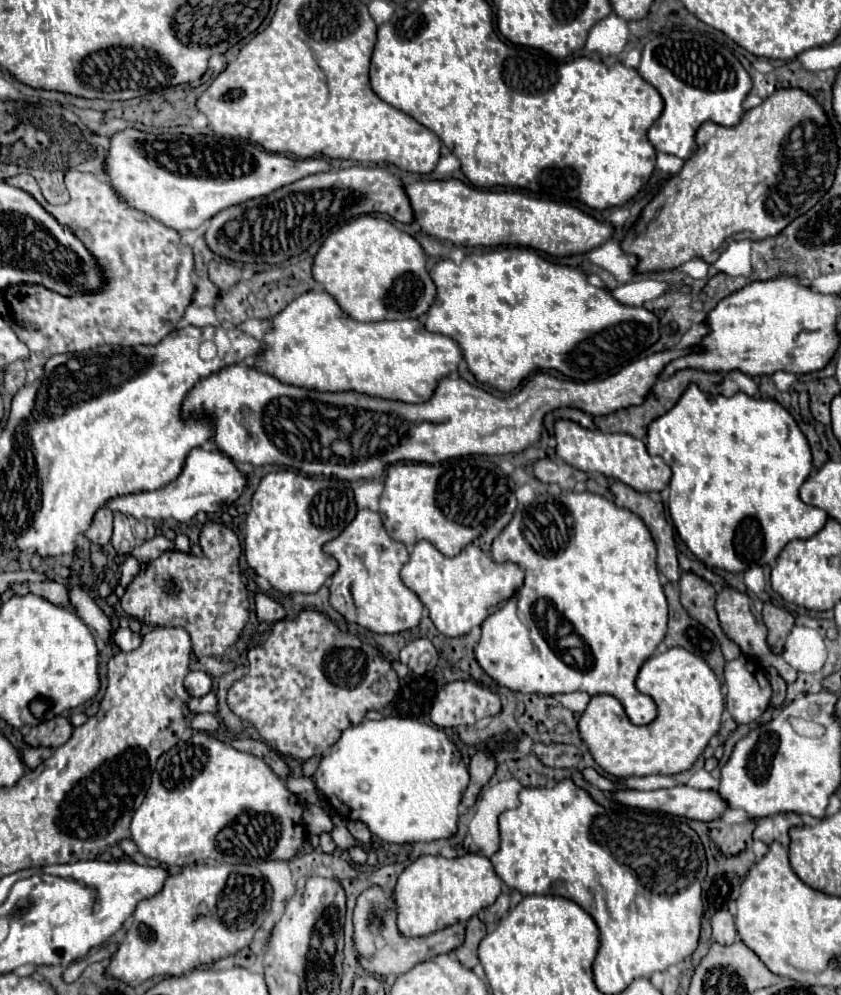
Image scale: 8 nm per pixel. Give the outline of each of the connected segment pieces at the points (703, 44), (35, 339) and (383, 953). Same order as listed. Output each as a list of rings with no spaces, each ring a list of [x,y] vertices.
[[[672,30],[650,40],[642,50],[640,76],[664,98],[664,110],[648,130],[656,152],[690,158],[696,152],[696,130],[712,120],[722,126],[736,126],[742,118],[742,100],[752,90],[752,80],[736,56],[698,30]]]
[[[66,172],[66,188],[70,192],[66,206],[48,204],[36,180],[28,174],[18,174],[6,182],[32,194],[62,226],[68,226],[96,256],[106,278],[102,292],[72,298],[36,284],[18,284],[6,290],[10,310],[10,318],[6,320],[30,348],[30,358],[24,362],[26,370],[38,364],[44,366],[54,354],[82,352],[104,344],[158,344],[174,330],[174,324],[184,316],[195,291],[193,250],[180,244],[176,230],[126,206],[108,180],[96,174]]]
[[[372,886],[364,890],[358,898],[354,910],[354,946],[362,968],[370,974],[388,976],[388,974],[404,974],[414,968],[418,962],[426,962],[438,954],[448,954],[462,944],[466,932],[466,924],[454,924],[444,930],[438,930],[424,938],[404,938],[396,926],[396,902],[386,896],[382,888]]]

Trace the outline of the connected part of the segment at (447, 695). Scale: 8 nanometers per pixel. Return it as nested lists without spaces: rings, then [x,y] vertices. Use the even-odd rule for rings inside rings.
[[[450,682],[438,692],[436,704],[430,710],[430,718],[440,728],[452,728],[452,726],[462,726],[462,724],[472,726],[476,724],[476,720],[496,716],[498,712],[500,712],[500,698],[488,688],[482,688],[474,682]]]

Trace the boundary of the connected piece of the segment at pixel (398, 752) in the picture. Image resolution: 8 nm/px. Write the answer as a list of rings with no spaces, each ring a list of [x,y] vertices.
[[[386,717],[378,722],[364,720],[342,732],[340,740],[322,756],[314,774],[318,790],[328,796],[330,806],[344,820],[360,820],[368,830],[388,844],[414,844],[434,842],[456,834],[458,804],[470,782],[468,766],[456,744],[440,728],[404,718]]]

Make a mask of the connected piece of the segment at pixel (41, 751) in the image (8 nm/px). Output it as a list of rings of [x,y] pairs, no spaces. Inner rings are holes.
[[[26,748],[24,754],[22,754],[22,760],[24,760],[24,764],[30,770],[34,770],[40,762],[44,762],[50,756],[52,756],[52,750],[50,748]]]

